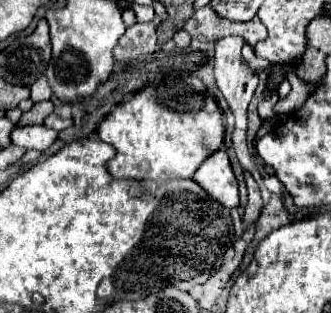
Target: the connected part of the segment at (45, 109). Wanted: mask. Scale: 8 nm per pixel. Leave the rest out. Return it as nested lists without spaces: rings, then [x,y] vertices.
[[[37,102],[29,112],[23,112],[19,126],[27,126],[27,124],[43,124],[43,120],[53,112],[53,104],[47,102]]]

